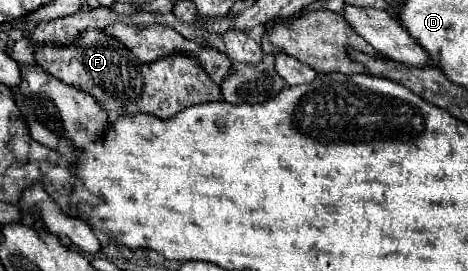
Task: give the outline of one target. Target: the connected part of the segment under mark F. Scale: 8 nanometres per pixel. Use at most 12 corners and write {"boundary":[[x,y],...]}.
{"boundary":[[102,30],[36,48],[108,112],[168,120],[222,102],[190,54],[142,64]]}

